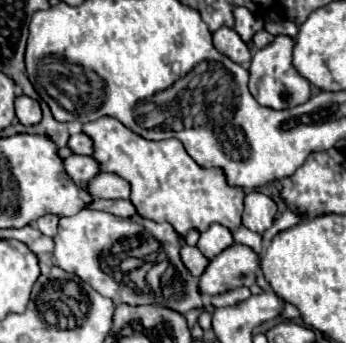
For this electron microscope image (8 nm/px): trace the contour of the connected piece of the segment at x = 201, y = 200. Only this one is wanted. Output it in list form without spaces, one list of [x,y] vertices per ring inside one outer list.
[[[100,117],[82,127],[92,141],[92,157],[100,171],[116,173],[132,187],[130,201],[138,209],[136,215],[154,223],[170,223],[180,239],[190,229],[206,231],[212,223],[228,227],[232,233],[240,227],[246,189],[232,187],[222,169],[200,167],[178,139],[148,141],[126,129],[114,117]]]

